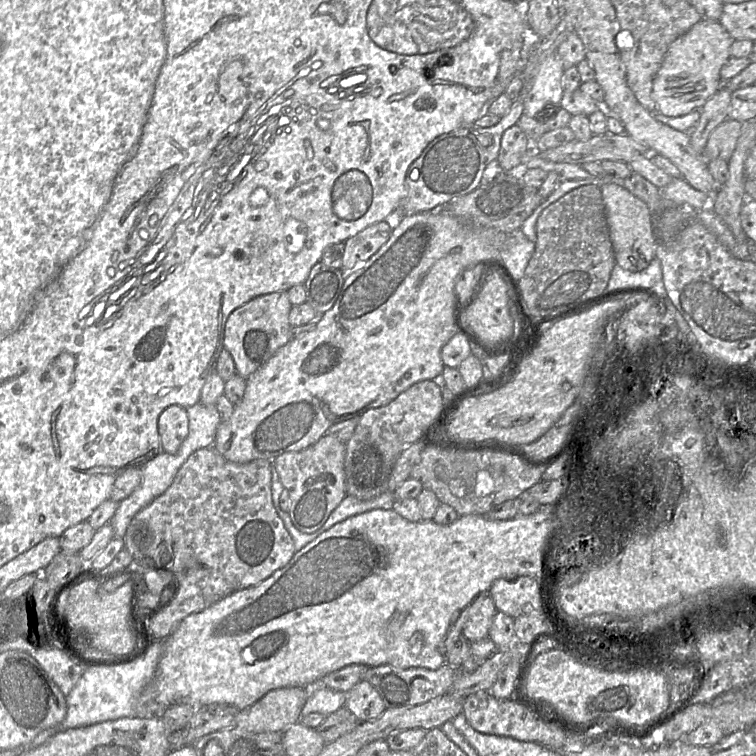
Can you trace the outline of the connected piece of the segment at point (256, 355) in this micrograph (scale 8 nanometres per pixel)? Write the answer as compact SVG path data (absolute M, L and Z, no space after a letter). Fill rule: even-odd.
M286 291L258 296L234 310L224 328L224 348L231 354L236 374L247 378L291 340L289 313L292 308Z

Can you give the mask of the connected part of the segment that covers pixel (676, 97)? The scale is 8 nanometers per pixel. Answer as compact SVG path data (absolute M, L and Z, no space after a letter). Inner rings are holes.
M701 20L671 43L654 77L652 98L657 111L677 117L701 109L723 85L720 70L731 57L734 39L719 21Z

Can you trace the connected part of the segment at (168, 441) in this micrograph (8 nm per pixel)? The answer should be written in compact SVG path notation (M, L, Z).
M172 405L158 418L158 432L162 450L176 454L189 432L189 420L184 407Z

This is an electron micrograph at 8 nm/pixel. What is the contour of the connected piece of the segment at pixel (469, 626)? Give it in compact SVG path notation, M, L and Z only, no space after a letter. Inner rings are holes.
M482 593L472 603L462 634L469 642L477 642L489 636L493 618L497 612L493 598L489 593Z

